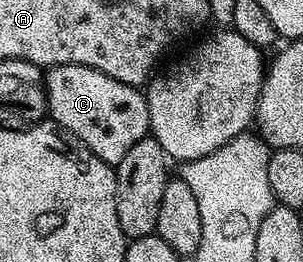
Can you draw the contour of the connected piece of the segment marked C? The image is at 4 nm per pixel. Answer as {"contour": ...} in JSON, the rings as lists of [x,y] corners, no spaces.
{"contour":[[[85,65],[52,67],[46,72],[45,78],[47,80],[47,109],[50,118],[60,127],[64,127],[79,142],[84,143],[94,155],[101,157],[101,161],[118,165],[121,157],[125,157],[125,153],[129,153],[129,149],[133,149],[137,141],[148,138],[151,130],[149,105],[146,94],[140,88],[130,87],[121,81],[113,81],[113,77],[97,69],[89,69]]]}

